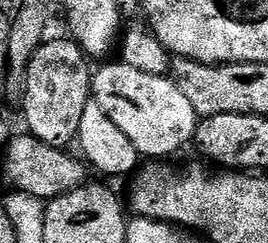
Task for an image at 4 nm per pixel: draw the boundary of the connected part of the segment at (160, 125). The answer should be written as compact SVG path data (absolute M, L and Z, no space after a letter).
M121 62L110 63L93 73L91 95L108 118L126 134L141 157L162 160L195 139L199 118L190 100L178 91L171 77L152 76Z

